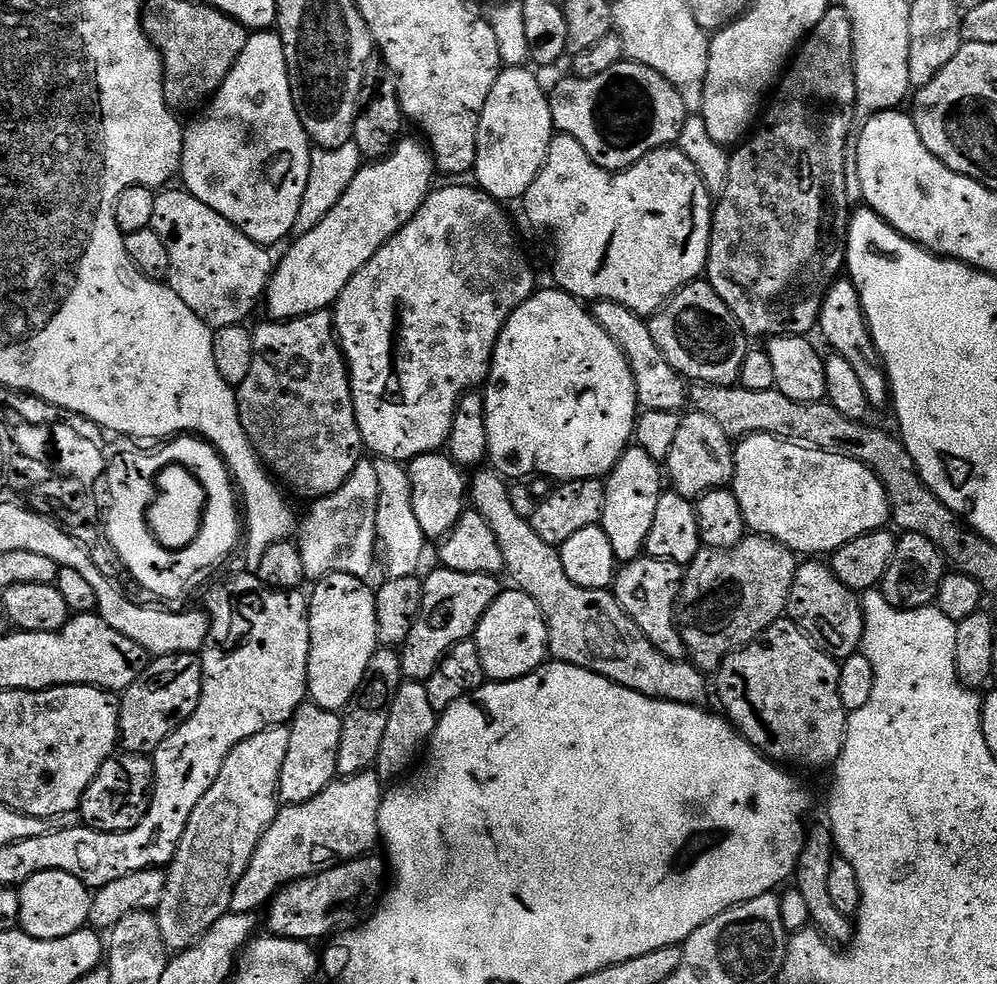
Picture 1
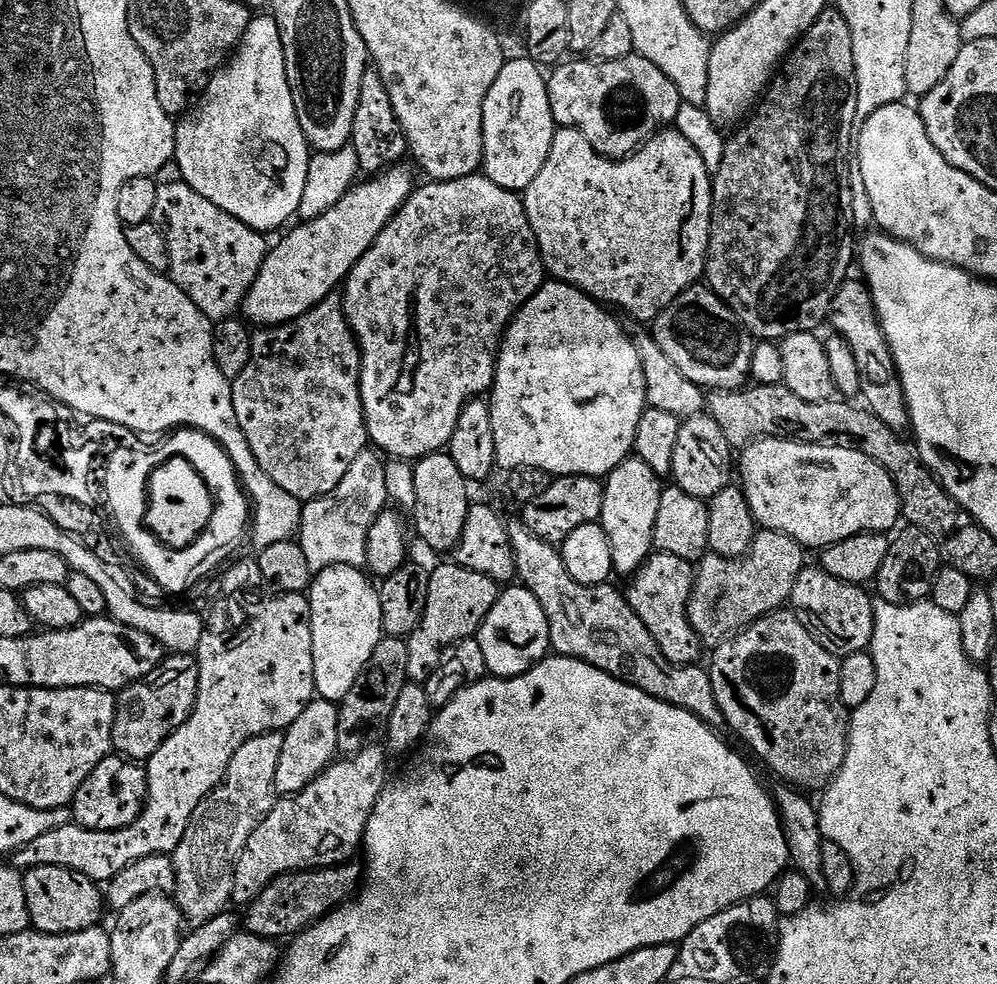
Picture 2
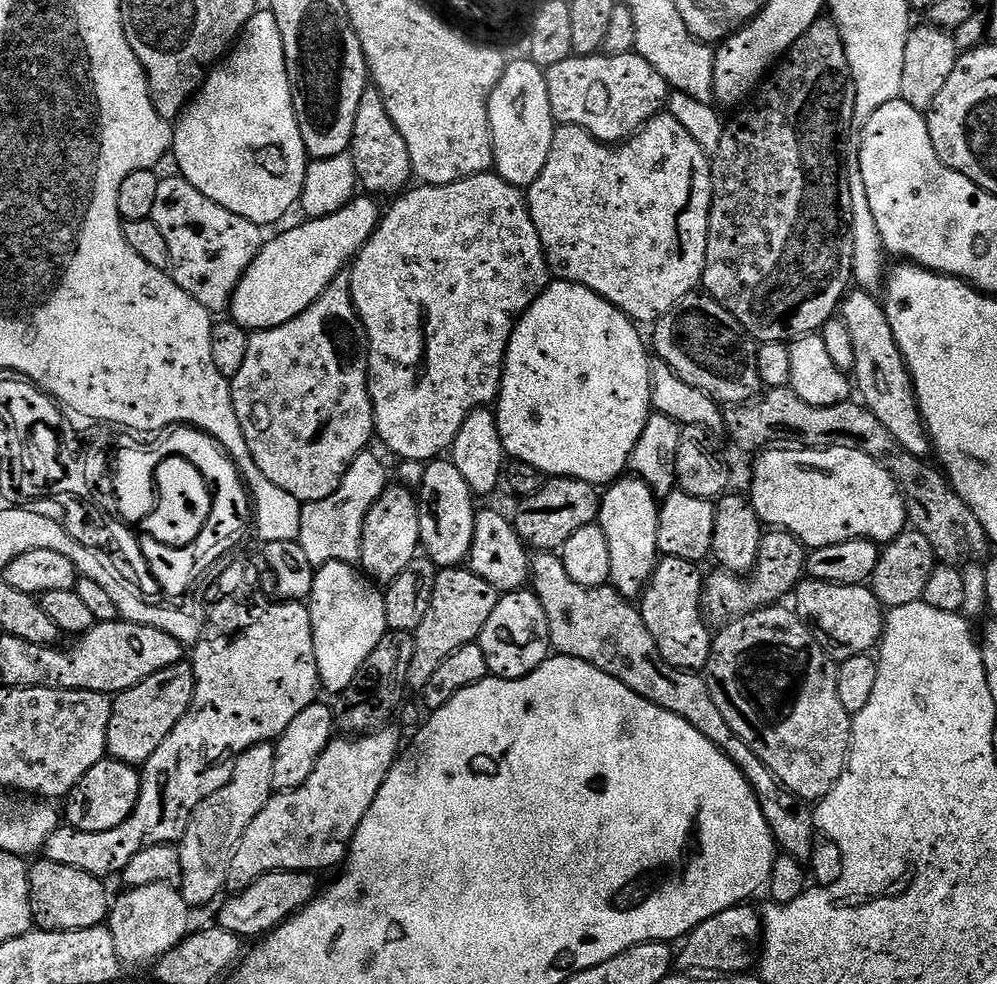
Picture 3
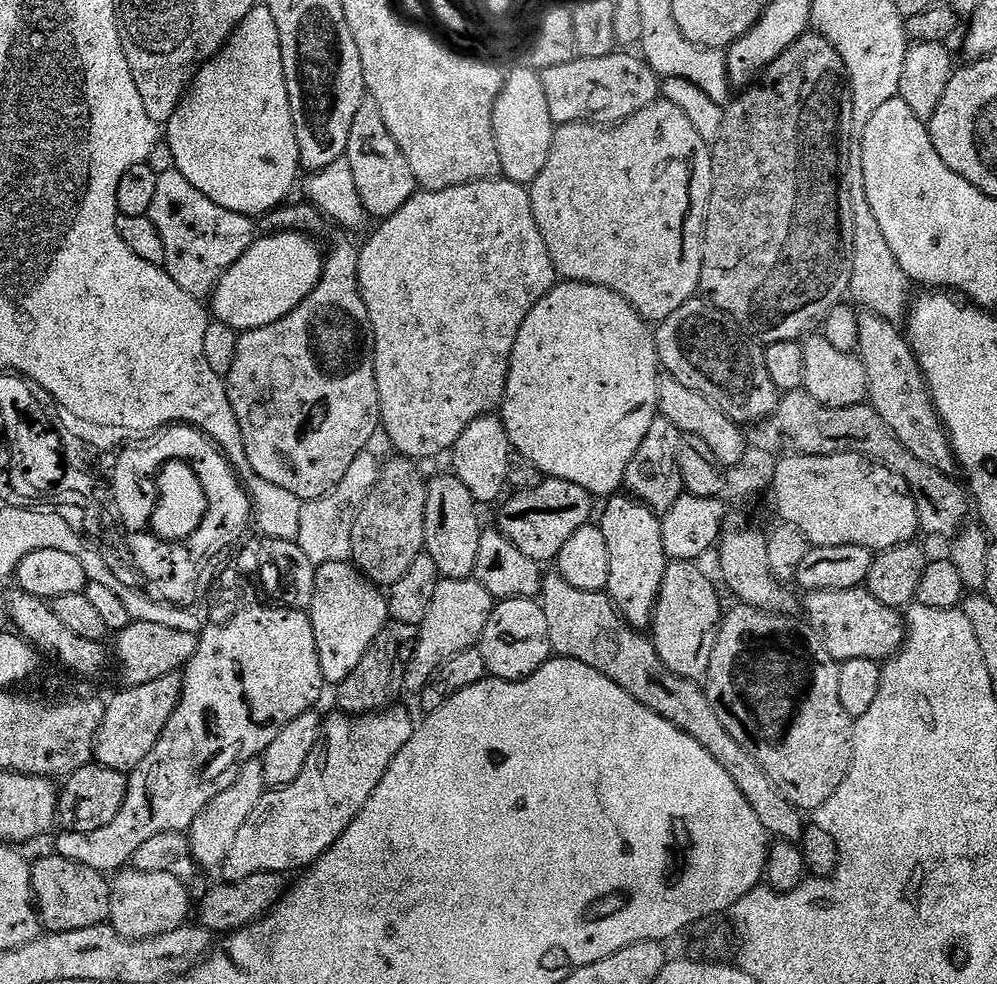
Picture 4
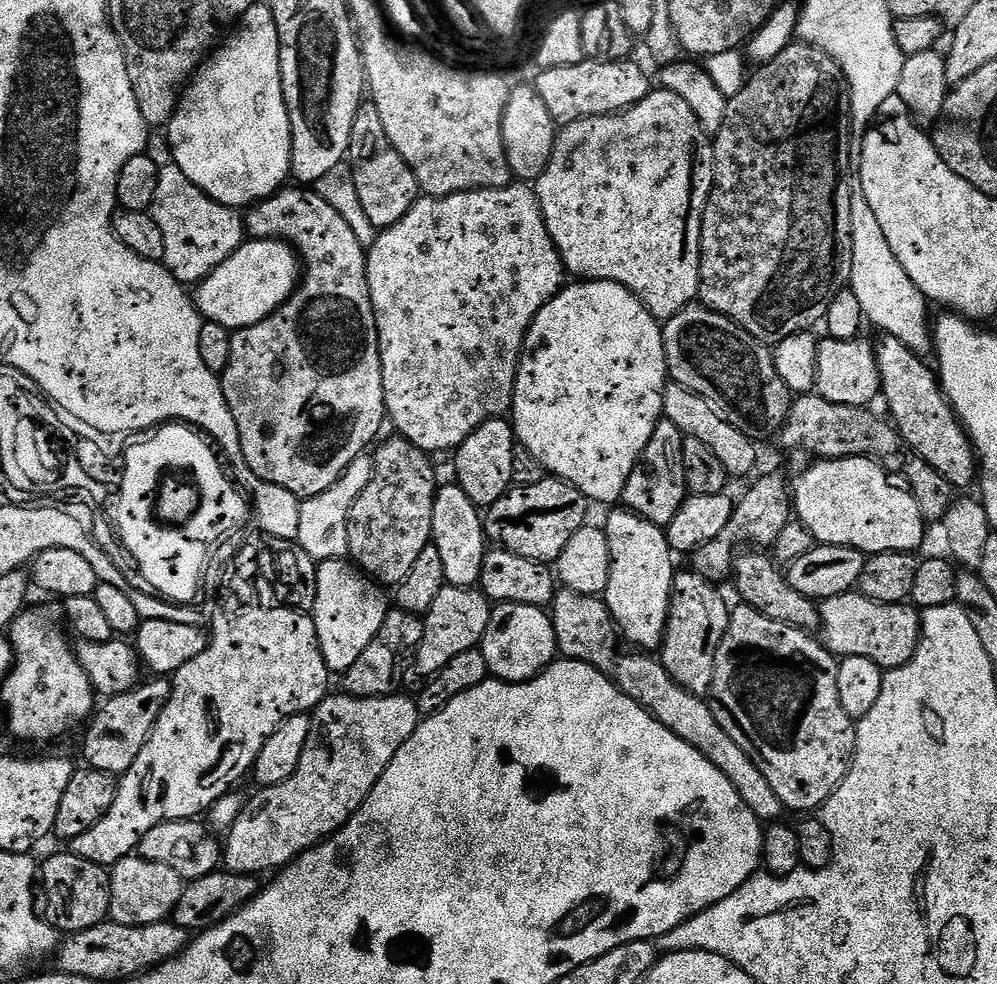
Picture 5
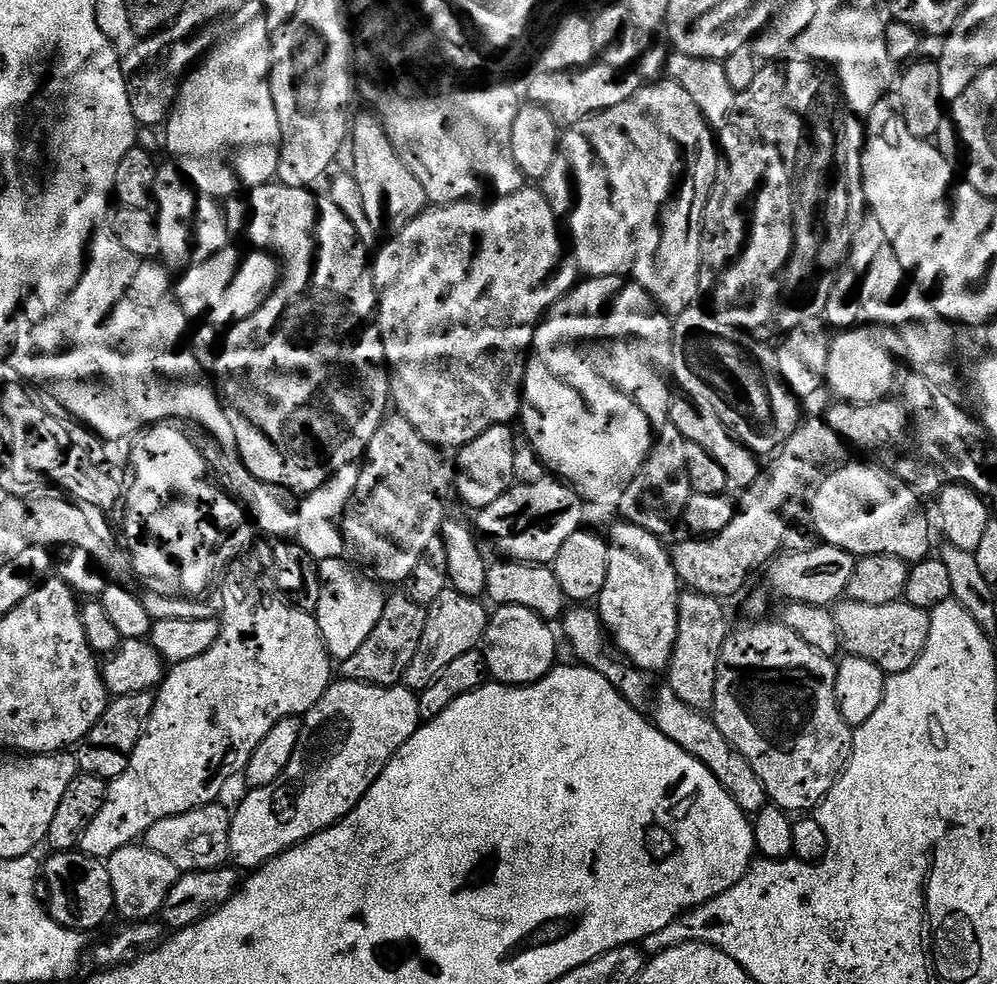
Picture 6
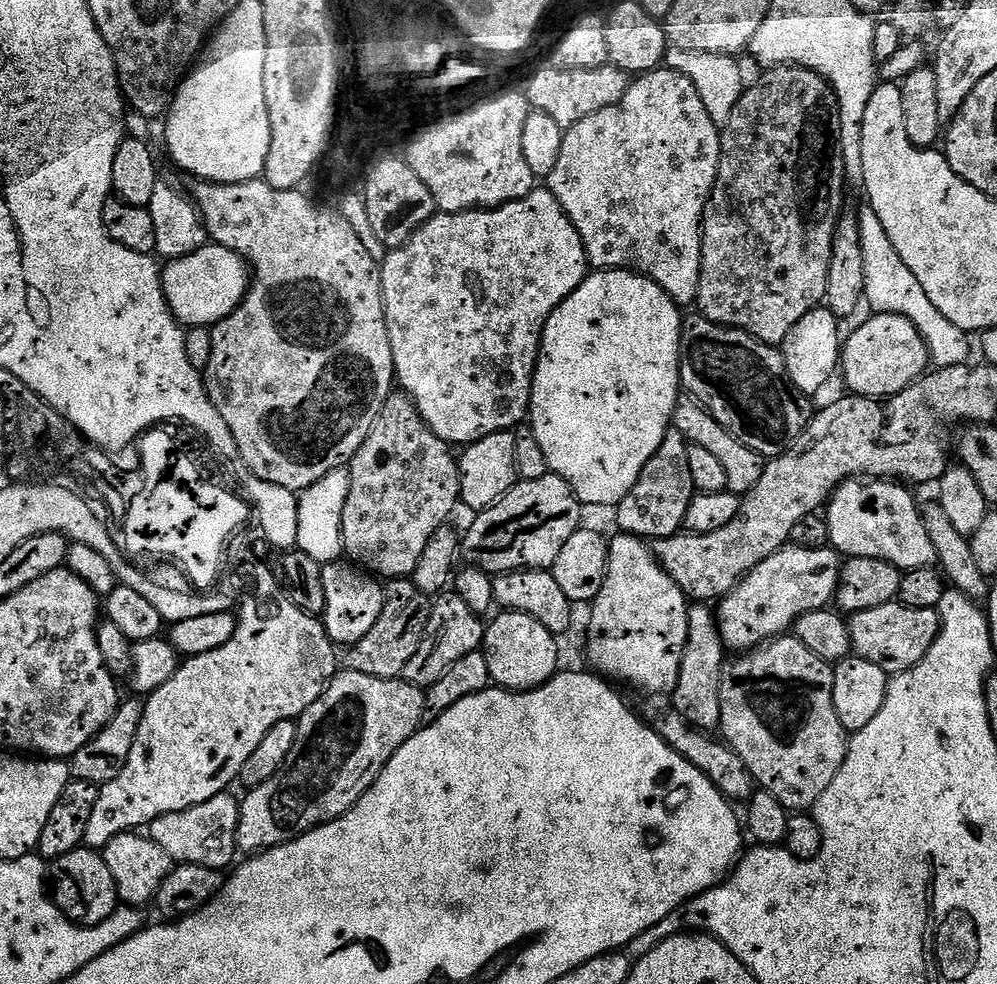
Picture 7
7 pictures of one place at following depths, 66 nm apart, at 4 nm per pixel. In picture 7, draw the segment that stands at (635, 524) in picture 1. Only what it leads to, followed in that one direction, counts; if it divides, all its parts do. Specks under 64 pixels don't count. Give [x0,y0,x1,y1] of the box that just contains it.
[588,534,690,697]

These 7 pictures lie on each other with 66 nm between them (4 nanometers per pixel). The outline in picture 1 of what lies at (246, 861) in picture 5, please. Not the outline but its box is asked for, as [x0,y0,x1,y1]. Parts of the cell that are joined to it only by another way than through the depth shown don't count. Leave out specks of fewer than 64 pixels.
[230,770,382,916]

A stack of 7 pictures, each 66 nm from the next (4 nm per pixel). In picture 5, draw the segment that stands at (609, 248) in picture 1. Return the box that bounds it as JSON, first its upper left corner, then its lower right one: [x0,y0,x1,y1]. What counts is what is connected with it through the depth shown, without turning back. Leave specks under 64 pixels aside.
[534,87,712,322]

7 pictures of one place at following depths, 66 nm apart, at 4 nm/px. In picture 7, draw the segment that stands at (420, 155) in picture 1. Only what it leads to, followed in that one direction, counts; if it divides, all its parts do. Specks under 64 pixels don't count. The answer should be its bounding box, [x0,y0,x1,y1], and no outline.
[163,242,250,328]

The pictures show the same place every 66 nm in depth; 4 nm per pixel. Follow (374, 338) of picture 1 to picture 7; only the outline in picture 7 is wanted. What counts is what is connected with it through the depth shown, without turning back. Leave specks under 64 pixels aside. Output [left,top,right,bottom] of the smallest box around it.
[380,186,590,446]

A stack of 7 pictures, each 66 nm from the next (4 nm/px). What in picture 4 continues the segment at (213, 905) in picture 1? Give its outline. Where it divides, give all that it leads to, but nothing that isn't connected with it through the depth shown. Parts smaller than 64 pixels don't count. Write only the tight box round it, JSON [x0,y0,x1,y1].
[186,758,266,869]

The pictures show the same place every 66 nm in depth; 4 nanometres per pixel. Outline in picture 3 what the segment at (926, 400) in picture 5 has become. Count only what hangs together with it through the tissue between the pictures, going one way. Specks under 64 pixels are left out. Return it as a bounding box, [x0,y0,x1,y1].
[839,291,930,458]

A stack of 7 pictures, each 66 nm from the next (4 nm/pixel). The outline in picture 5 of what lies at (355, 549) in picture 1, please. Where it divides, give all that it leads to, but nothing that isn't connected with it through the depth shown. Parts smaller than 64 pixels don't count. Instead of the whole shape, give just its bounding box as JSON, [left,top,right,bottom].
[296,454,374,562]

